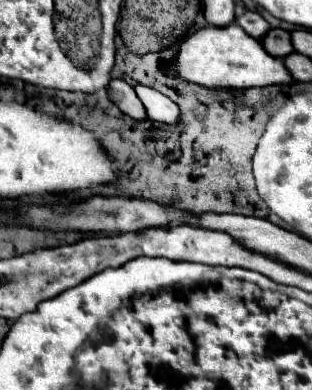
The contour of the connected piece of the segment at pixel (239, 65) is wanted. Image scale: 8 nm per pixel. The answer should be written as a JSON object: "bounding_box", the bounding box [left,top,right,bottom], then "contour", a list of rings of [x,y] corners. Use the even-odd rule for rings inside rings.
{"bounding_box":[167,22,295,88],"contour":[[[237,22],[223,28],[207,26],[189,36],[185,42],[181,42],[177,52],[177,64],[173,64],[167,74],[181,76],[183,80],[193,80],[197,84],[213,88],[253,88],[295,82],[293,76],[289,76],[283,58],[275,58],[265,52],[263,44],[249,36]]]}

